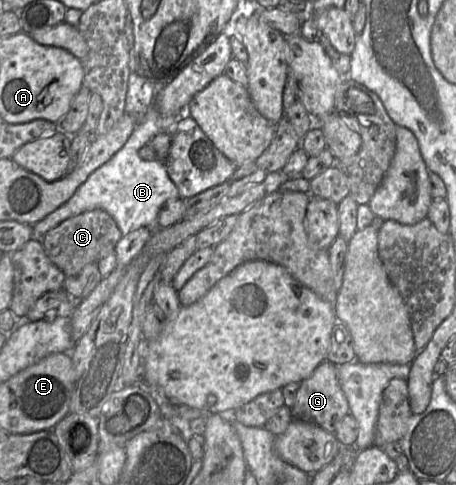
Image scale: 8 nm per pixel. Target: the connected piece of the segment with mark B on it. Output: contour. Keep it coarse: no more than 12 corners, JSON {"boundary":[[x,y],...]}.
{"boundary":[[152,105],[125,145],[33,225],[107,211],[123,236],[156,229],[180,196],[164,163],[139,150],[178,118]]}

